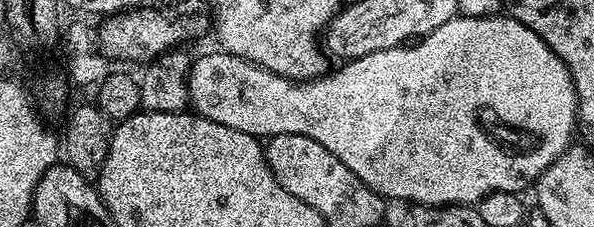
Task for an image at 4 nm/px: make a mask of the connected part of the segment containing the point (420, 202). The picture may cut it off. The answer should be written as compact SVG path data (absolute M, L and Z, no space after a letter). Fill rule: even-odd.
M458 16L447 20L435 32L409 45L399 45L383 52L371 52L362 58L346 61L338 70L328 72L308 80L284 78L267 68L248 62L234 54L216 52L197 58L189 67L188 90L192 109L207 120L215 120L215 124L227 124L227 128L235 128L235 132L247 132L255 139L268 140L283 133L297 133L317 141L323 148L337 156L359 176L359 180L367 188L373 189L385 200L402 198L405 202L413 202L417 206L473 206L482 202L491 192L525 192L532 187L539 175L544 174L566 150L570 149L573 129L578 129L577 93L569 66L543 44L543 40L531 28L519 24L519 20L508 16L490 16L488 18L466 18Z

